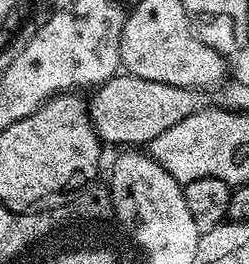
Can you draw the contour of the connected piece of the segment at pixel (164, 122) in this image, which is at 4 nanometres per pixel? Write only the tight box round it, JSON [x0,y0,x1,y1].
[88,72,200,147]

